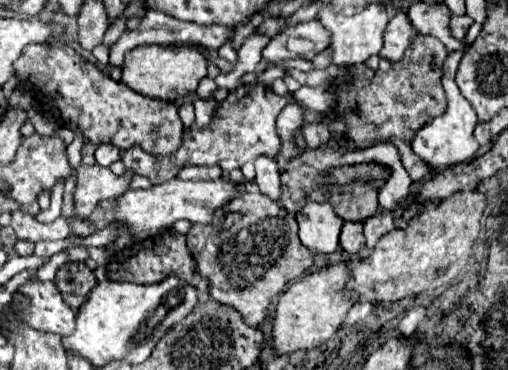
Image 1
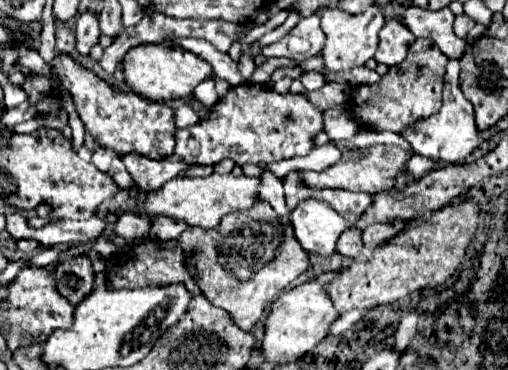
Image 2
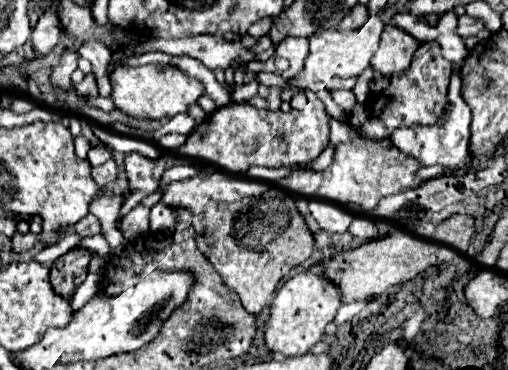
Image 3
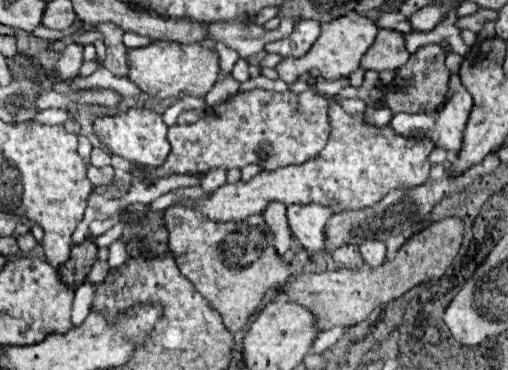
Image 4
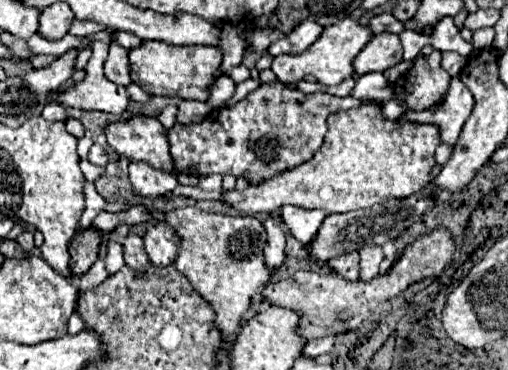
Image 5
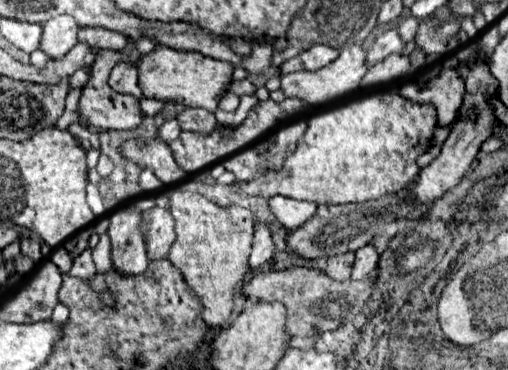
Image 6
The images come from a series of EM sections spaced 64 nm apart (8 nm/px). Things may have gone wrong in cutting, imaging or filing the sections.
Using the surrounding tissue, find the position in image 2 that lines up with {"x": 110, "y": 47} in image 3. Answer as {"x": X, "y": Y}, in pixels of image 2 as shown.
{"x": 125, "y": 24}

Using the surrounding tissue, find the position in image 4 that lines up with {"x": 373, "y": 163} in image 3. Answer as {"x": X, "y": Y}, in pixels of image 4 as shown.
{"x": 372, "y": 155}

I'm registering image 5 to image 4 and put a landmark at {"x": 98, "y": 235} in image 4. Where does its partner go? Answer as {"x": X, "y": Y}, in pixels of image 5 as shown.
{"x": 98, "y": 235}

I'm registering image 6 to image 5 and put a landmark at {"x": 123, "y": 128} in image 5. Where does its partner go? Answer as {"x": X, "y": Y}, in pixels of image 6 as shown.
{"x": 130, "y": 139}

